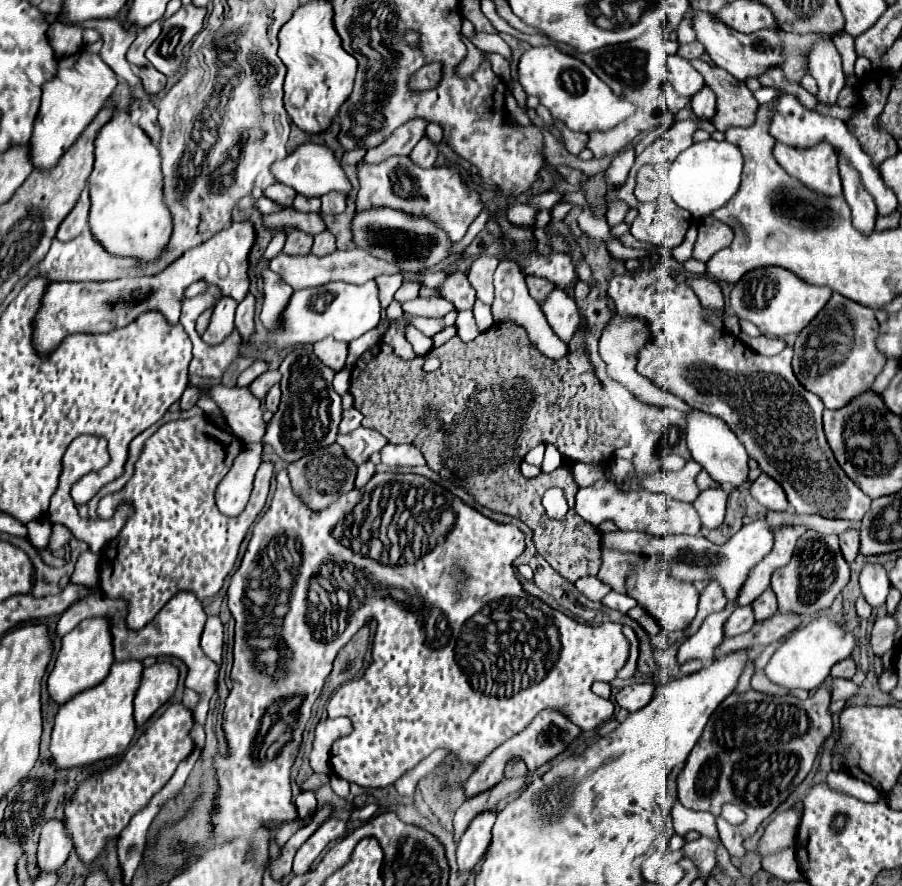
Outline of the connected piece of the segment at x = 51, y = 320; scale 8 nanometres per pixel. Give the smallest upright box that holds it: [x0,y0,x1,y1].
[33,222,255,356]

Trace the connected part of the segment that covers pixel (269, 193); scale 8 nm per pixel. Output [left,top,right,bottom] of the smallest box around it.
[263,182,297,206]

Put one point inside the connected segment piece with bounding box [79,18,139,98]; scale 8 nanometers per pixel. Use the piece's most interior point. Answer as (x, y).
(116, 38)

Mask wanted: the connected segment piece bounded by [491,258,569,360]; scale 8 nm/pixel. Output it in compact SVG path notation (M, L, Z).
M511 258L499 262L495 274L493 274L493 284L495 284L495 302L491 304L491 314L493 314L493 320L495 322L505 322L505 320L513 320L517 324L521 324L527 332L529 332L529 340L547 356L547 358L553 358L553 360L559 360L563 358L569 348L565 346L563 340L559 340L559 336L551 330L551 326L547 324L539 304L529 296L527 292L527 286L525 286L525 278L521 276L519 272L519 264Z

